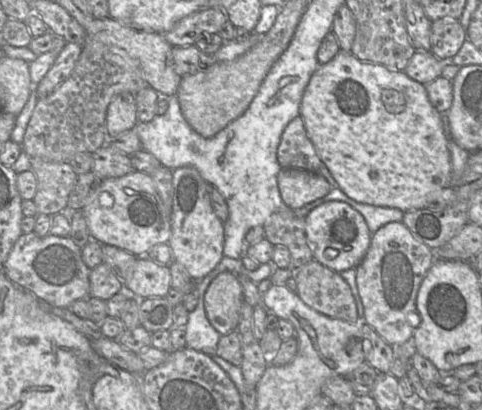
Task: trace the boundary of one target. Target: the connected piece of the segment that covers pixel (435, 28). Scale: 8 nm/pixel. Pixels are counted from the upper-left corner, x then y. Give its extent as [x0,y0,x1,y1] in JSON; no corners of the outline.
[431,19,466,59]

